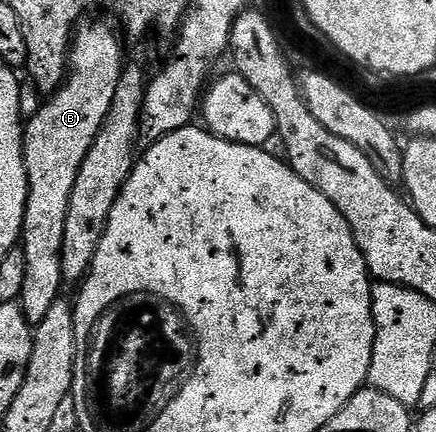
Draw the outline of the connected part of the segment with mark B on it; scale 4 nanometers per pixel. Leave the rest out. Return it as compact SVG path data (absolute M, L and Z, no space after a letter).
M92 21L89 25L81 24L72 38L70 72L65 76L63 85L41 104L39 111L34 116L27 118L24 126L24 162L26 163L26 171L28 172L28 202L26 203L26 211L24 212L22 248L26 255L26 283L22 283L22 295L18 304L24 310L28 324L33 327L38 323L42 323L42 319L46 319L46 314L50 312L50 307L54 307L54 303L61 296L60 289L62 290L62 286L64 285L64 276L62 275L62 231L66 231L66 211L70 211L70 191L74 191L74 179L78 179L78 171L82 167L82 159L86 159L90 147L94 147L94 139L106 119L106 111L110 111L110 103L114 103L114 91L118 91L118 79L122 75L125 64L124 49L120 46L120 37L116 34L114 26L107 25L104 21Z

